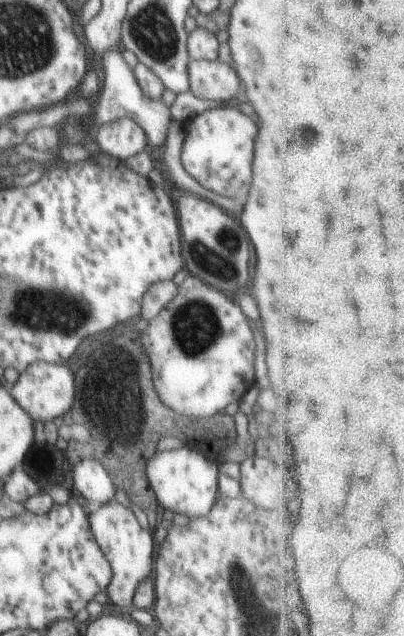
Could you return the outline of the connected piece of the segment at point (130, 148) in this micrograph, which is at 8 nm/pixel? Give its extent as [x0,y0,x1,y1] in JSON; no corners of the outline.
[94,118,147,162]

